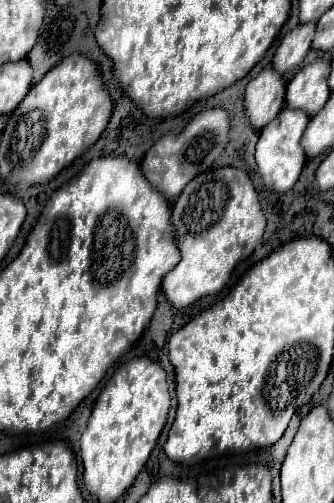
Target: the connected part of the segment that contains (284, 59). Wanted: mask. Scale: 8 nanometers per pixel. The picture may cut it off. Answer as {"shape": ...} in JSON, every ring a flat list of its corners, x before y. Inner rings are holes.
{"shape":[[305,23,305,25,297,25,293,31,289,31,281,45,275,51,273,57,273,69,283,75,285,71,295,69,297,65,303,63,307,51,311,49,311,41,315,35,315,25,313,23]]}

